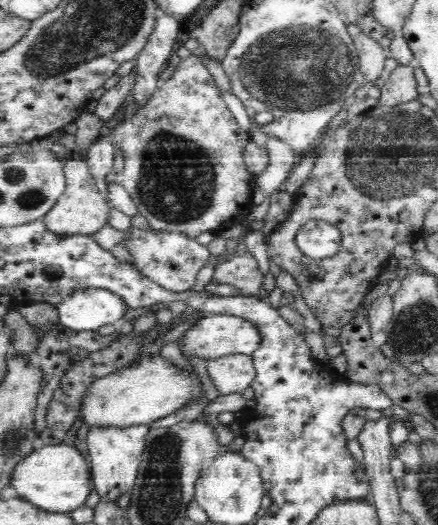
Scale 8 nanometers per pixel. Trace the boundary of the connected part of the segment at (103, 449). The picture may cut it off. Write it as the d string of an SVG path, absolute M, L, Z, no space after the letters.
M104 424L103 426L89 428L86 438L87 454L92 461L95 487L101 501L113 501L113 499L117 499L121 494L133 487L142 462L150 424L127 427Z

